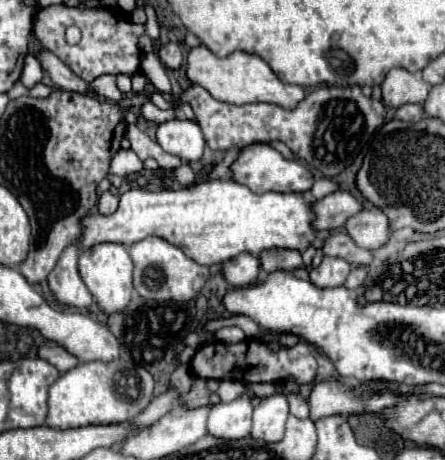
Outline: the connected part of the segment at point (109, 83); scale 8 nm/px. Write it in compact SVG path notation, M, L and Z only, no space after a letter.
M103 75L103 77L97 77L93 83L91 83L93 91L103 97L103 99L109 99L109 101L115 101L119 103L123 99L123 95L119 93L119 89L115 87L115 77L113 75Z

